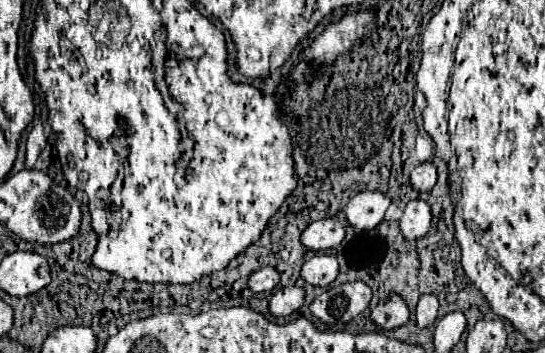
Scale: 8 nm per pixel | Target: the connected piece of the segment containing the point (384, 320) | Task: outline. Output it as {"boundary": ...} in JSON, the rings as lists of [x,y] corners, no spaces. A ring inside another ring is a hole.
{"boundary":[[[393,294],[389,298],[379,300],[375,310],[371,312],[373,322],[383,330],[393,330],[397,326],[407,324],[409,320],[409,308],[405,304],[405,298],[399,294]]]}

